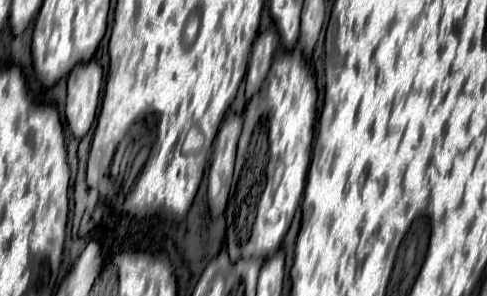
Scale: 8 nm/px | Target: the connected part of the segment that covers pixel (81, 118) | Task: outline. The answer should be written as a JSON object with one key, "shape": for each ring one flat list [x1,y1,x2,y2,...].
{"shape":[[91,58,91,64,75,64,71,76,67,76,67,106,65,118,77,140,81,140,91,128,99,104,103,84,103,70]]}

